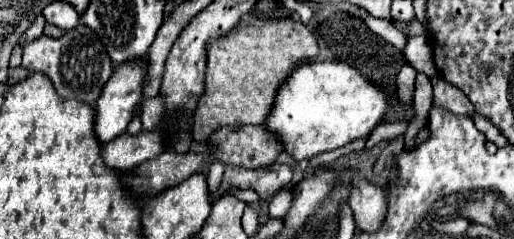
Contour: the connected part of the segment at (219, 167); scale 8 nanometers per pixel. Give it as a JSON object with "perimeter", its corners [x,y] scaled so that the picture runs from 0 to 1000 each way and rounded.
{"perimeter":[[[428,678],[412,682],[401,728],[401,753],[409,803],[420,799],[432,757],[436,728],[436,690]]]}

